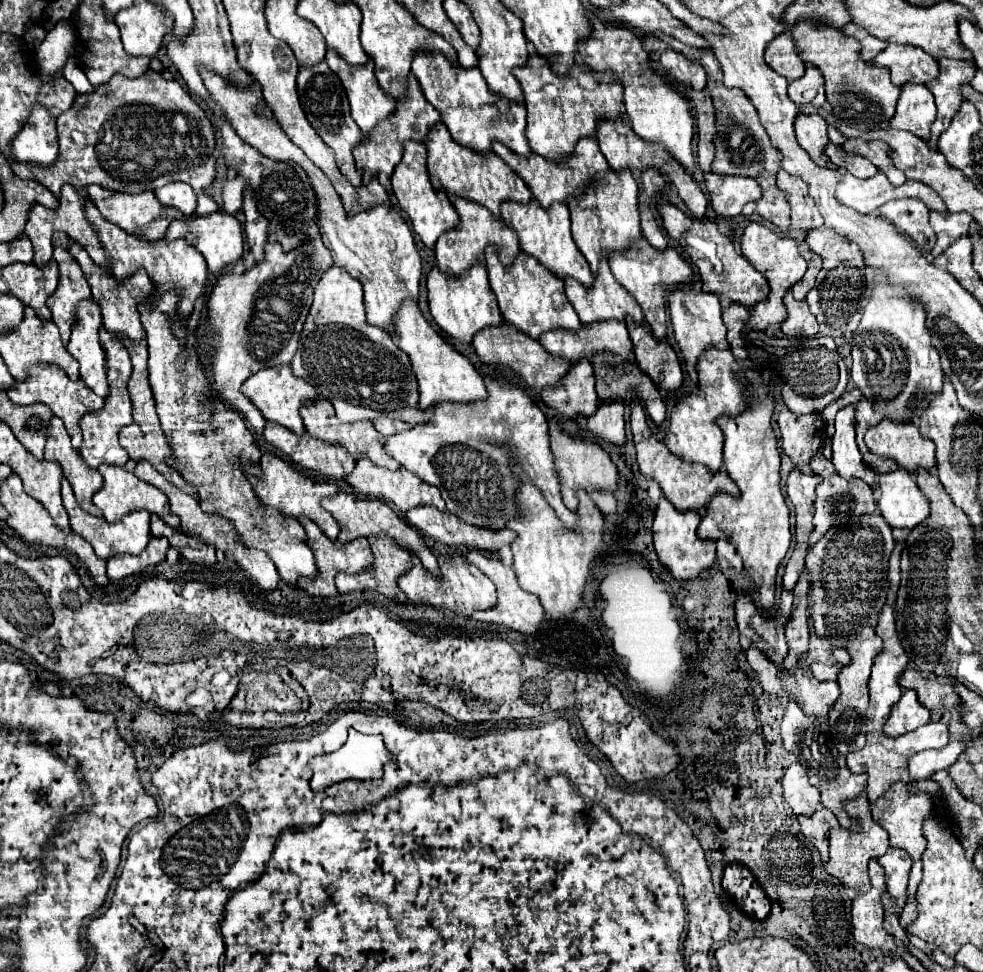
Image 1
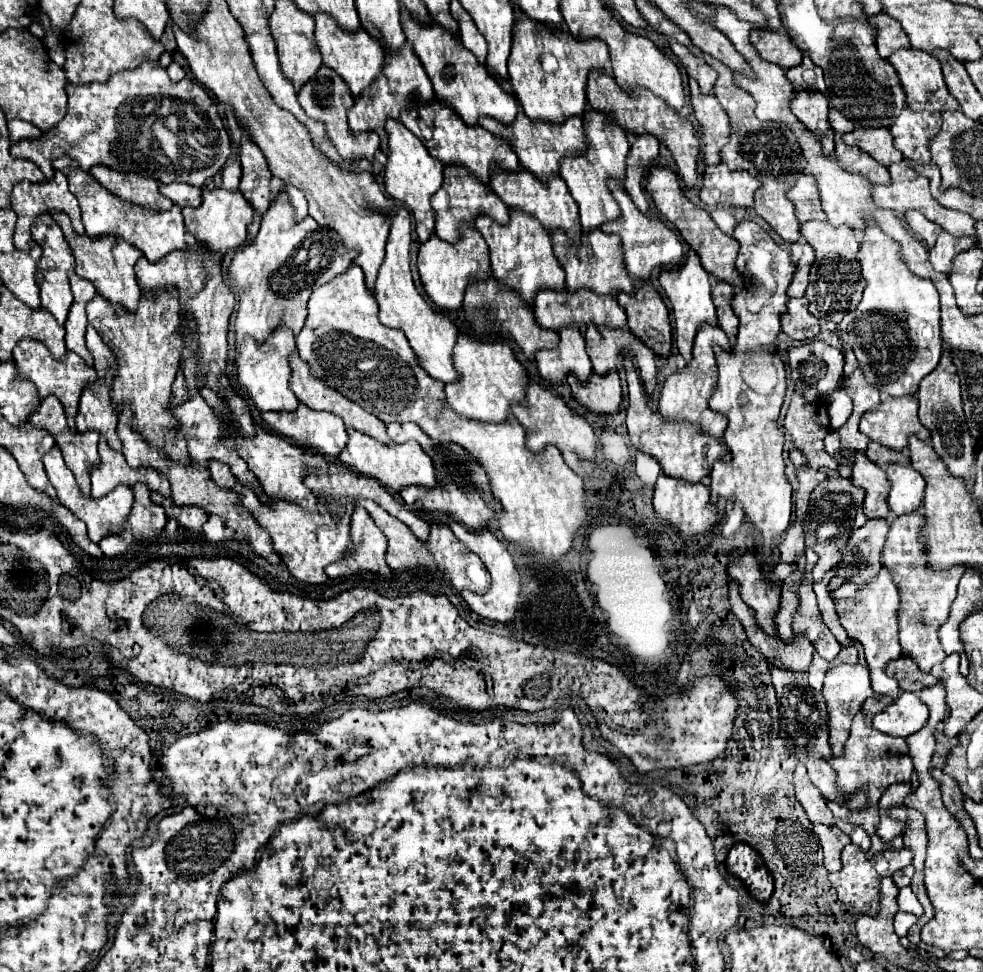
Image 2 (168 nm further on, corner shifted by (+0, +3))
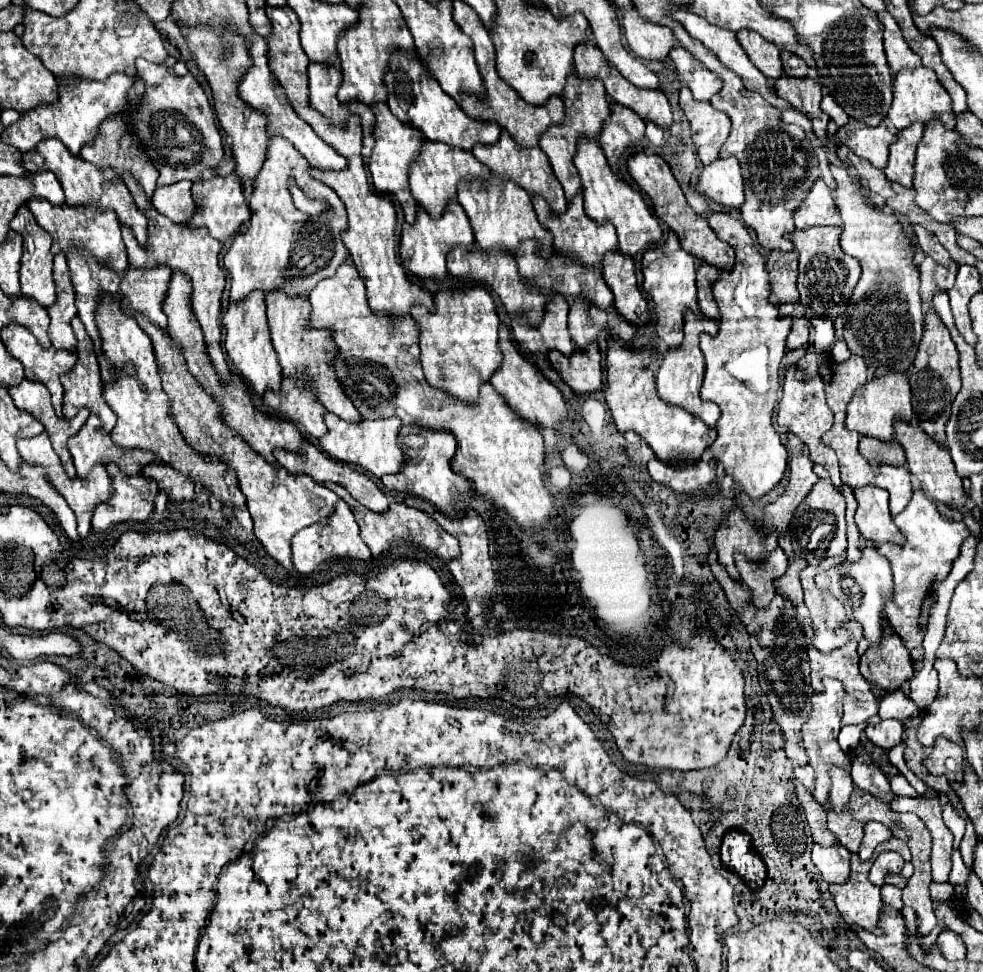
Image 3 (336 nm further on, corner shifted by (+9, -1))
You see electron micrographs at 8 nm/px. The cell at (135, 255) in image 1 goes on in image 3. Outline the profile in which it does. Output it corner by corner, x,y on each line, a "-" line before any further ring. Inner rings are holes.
43,140
31,152
25,152
21,156
21,162
23,162
23,168
27,172
37,172
37,170
55,172
57,180
63,186
65,200
67,200
69,206
87,206
89,204
95,210
113,210
117,214
119,222
131,226
139,244
145,246
145,242
147,242
147,218
137,208
137,204
135,204
131,192
127,190
127,186
115,176
113,168
107,168
107,166
99,168
95,164
89,164
81,156
71,156
71,152
67,152
67,148
63,148
61,140

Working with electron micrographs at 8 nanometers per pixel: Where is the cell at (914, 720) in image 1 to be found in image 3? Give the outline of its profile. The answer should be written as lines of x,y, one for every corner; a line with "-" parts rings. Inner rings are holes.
881,720
879,724
875,726
867,726
865,728
865,734
867,738
883,748
883,750
891,750
893,746
897,746
901,742
901,736
903,736
903,724
899,720

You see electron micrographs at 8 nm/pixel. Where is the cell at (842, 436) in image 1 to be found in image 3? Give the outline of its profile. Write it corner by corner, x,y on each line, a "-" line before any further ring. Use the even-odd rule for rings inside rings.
865,486
853,492
857,500
857,512
855,512
855,524
863,538
873,540
875,544
893,542
903,544
903,532
895,528
893,518
889,514
887,506
887,492
877,486

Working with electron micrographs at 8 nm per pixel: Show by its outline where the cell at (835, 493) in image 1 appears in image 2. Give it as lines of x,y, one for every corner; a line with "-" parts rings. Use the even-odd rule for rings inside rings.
830,476
828,480
820,482
814,488
810,496
810,508
806,512
802,526
806,534
806,546
820,556
816,568
812,570
812,578
816,582
822,580
822,576
840,562
840,548
848,542
850,534
868,520
862,512
862,504
864,504
864,490
856,488
850,480
844,480
840,476

